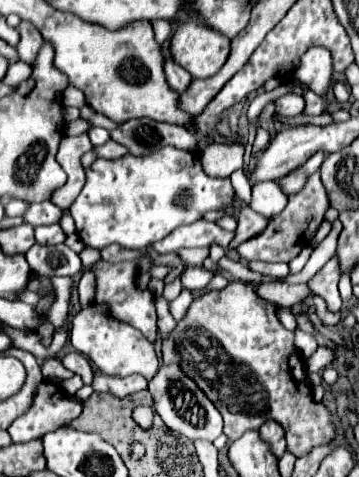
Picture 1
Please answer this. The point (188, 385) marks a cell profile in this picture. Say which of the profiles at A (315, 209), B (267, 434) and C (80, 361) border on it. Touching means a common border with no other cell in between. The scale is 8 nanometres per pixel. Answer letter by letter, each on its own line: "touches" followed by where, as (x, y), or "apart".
A: apart
B: apart
C: apart

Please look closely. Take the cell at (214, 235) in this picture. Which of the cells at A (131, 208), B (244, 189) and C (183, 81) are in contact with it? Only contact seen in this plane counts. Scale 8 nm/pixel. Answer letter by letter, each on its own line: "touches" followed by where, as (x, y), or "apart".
A: touches (176, 228)
B: apart
C: apart

